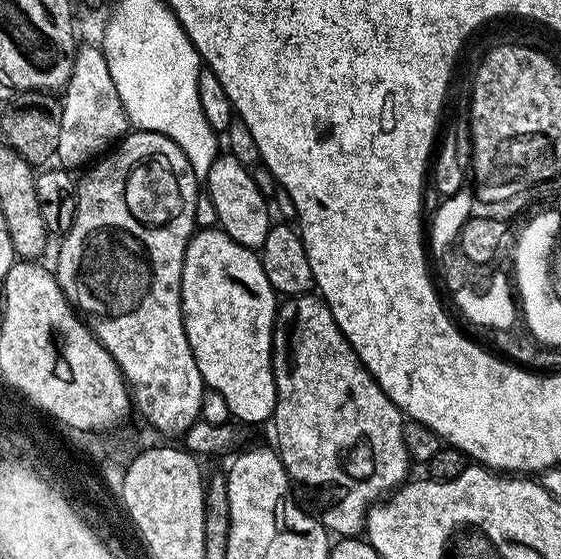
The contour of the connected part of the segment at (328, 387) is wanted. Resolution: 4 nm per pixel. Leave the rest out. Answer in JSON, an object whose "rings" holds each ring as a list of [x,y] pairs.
{"rings":[[[291,295],[284,301],[287,302],[278,306],[275,333],[271,337],[271,366],[275,372],[273,426],[279,440],[277,452],[292,482],[299,484],[300,481],[315,489],[331,489],[332,501],[321,512],[323,527],[328,534],[339,539],[355,539],[364,532],[367,510],[408,480],[409,458],[403,442],[405,417],[363,366],[341,327],[337,327],[326,301],[315,295]]]}

